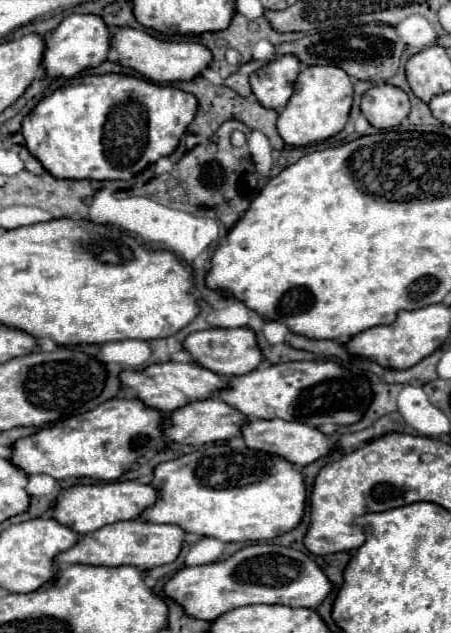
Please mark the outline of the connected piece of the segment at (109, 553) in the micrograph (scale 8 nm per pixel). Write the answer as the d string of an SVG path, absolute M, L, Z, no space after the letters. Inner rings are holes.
M141 519L117 521L97 529L91 535L83 535L75 547L57 555L55 563L85 563L85 565L107 565L107 567L133 565L147 571L159 565L173 563L181 553L185 535L187 533L179 525L157 525Z

